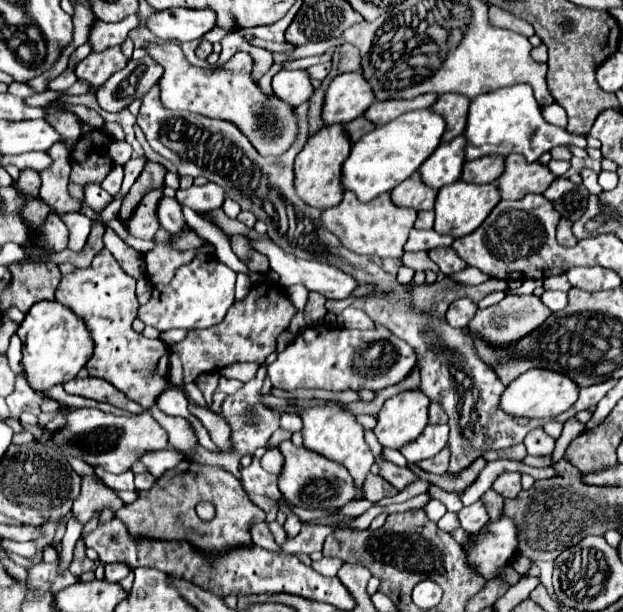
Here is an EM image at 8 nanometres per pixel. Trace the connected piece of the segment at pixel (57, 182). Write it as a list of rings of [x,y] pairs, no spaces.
[[[63,143],[53,145],[47,151],[53,159],[53,165],[45,171],[41,171],[41,199],[57,213],[77,213],[81,209],[81,201],[71,197],[67,191],[69,183],[69,159],[67,159],[67,149]]]

